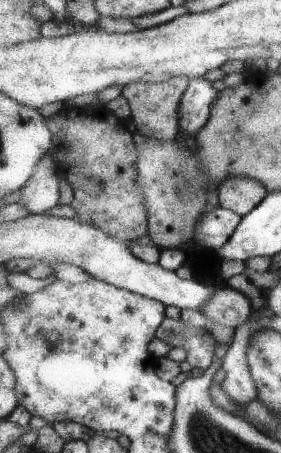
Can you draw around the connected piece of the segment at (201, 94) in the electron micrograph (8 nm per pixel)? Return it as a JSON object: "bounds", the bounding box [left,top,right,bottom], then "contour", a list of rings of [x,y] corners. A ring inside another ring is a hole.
{"bounds":[178,78,218,136],"contour":[[[200,78],[192,80],[178,110],[181,134],[196,136],[210,119],[211,105],[218,96],[218,91],[209,81]]]}

